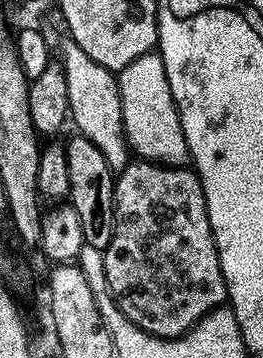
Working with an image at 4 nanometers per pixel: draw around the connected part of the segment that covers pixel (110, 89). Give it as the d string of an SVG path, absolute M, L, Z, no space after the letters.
M69 35L62 37L60 59L68 83L69 114L72 123L74 121L79 128L77 130L81 136L91 139L96 147L100 148L110 169L119 173L130 160L130 152L126 137L123 135L123 113L120 107L117 76L111 70L100 66L94 59L88 58Z

